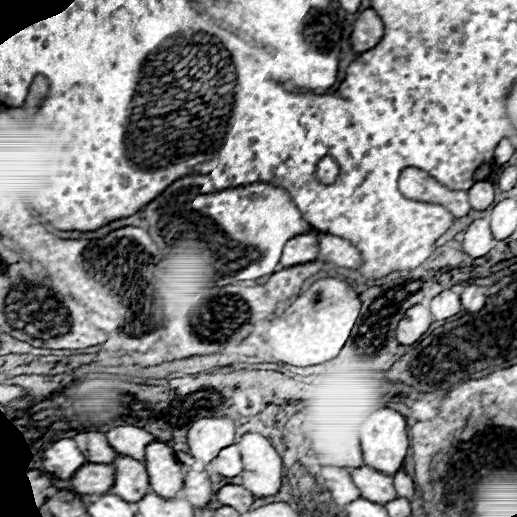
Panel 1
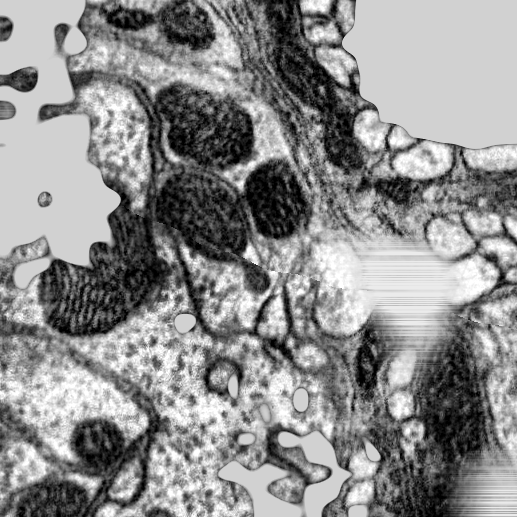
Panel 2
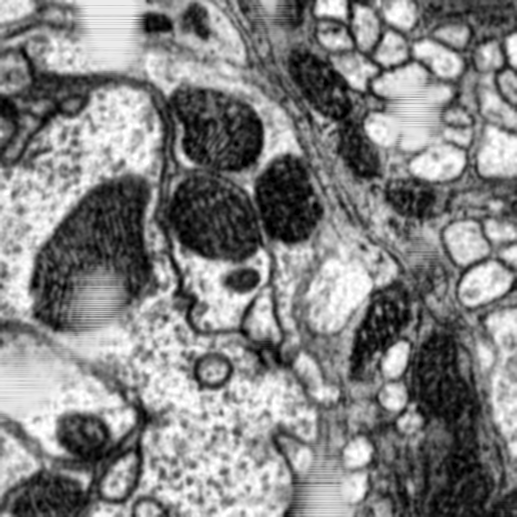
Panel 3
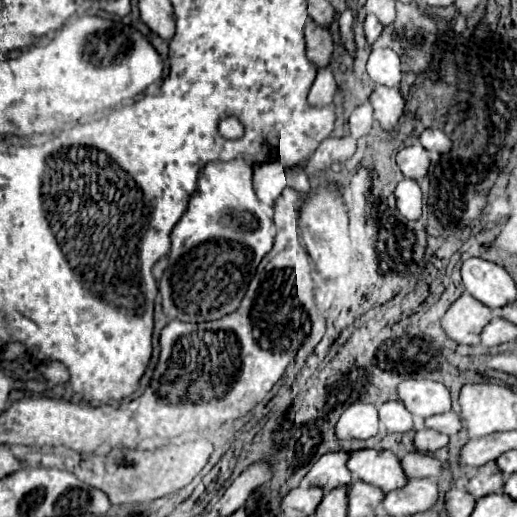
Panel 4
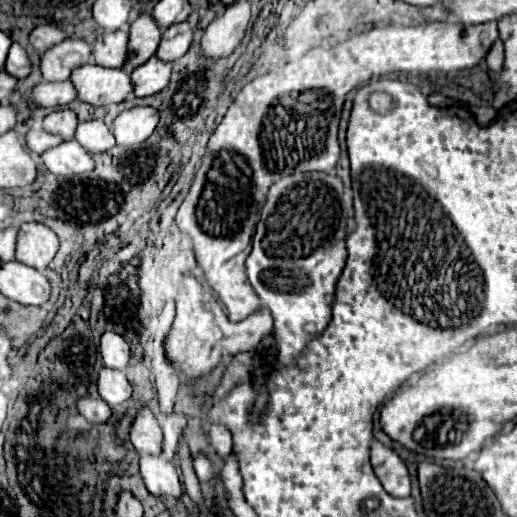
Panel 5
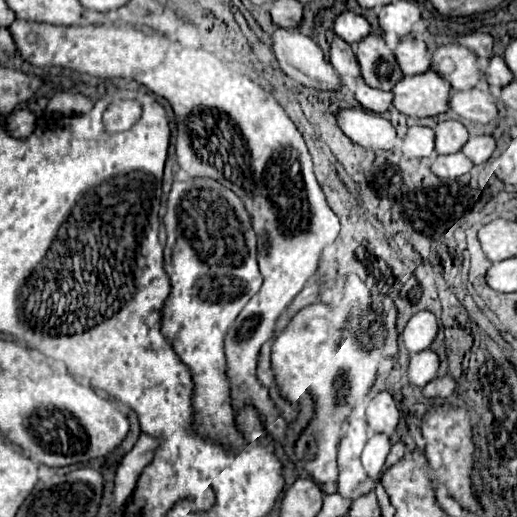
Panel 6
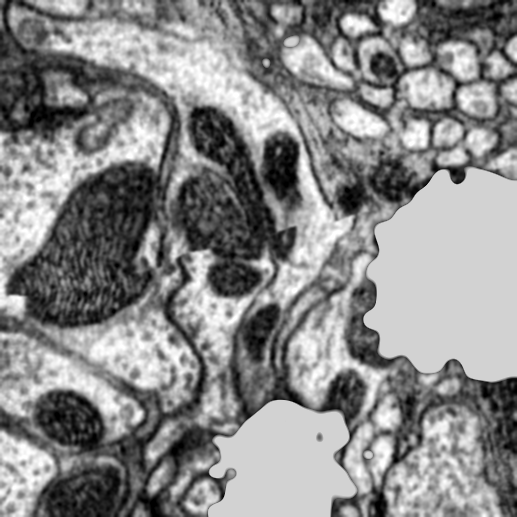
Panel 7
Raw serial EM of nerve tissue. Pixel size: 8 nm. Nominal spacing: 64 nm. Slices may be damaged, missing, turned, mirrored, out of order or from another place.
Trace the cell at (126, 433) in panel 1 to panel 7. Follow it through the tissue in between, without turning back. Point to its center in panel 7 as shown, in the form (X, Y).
(383, 98)

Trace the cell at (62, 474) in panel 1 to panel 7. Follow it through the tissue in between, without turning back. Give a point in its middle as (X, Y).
(354, 26)

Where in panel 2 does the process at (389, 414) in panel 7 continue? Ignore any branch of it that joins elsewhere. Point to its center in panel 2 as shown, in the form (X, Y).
(364, 463)

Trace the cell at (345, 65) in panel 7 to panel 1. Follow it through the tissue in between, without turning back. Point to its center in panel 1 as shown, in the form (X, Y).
(95, 446)

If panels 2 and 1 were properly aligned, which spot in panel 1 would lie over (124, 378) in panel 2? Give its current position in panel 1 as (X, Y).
(276, 85)

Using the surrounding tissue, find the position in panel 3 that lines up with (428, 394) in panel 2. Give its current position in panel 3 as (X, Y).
(418, 391)

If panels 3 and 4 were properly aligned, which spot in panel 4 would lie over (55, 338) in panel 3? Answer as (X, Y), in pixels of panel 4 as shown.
(70, 135)

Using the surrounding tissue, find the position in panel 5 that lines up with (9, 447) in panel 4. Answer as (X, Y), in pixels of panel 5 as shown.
(475, 21)

